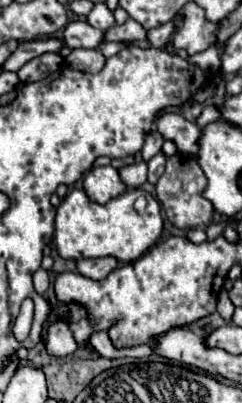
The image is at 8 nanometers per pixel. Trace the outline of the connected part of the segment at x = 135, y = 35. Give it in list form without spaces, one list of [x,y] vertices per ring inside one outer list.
[[[134,19],[106,31],[106,41],[146,41],[146,29]]]

